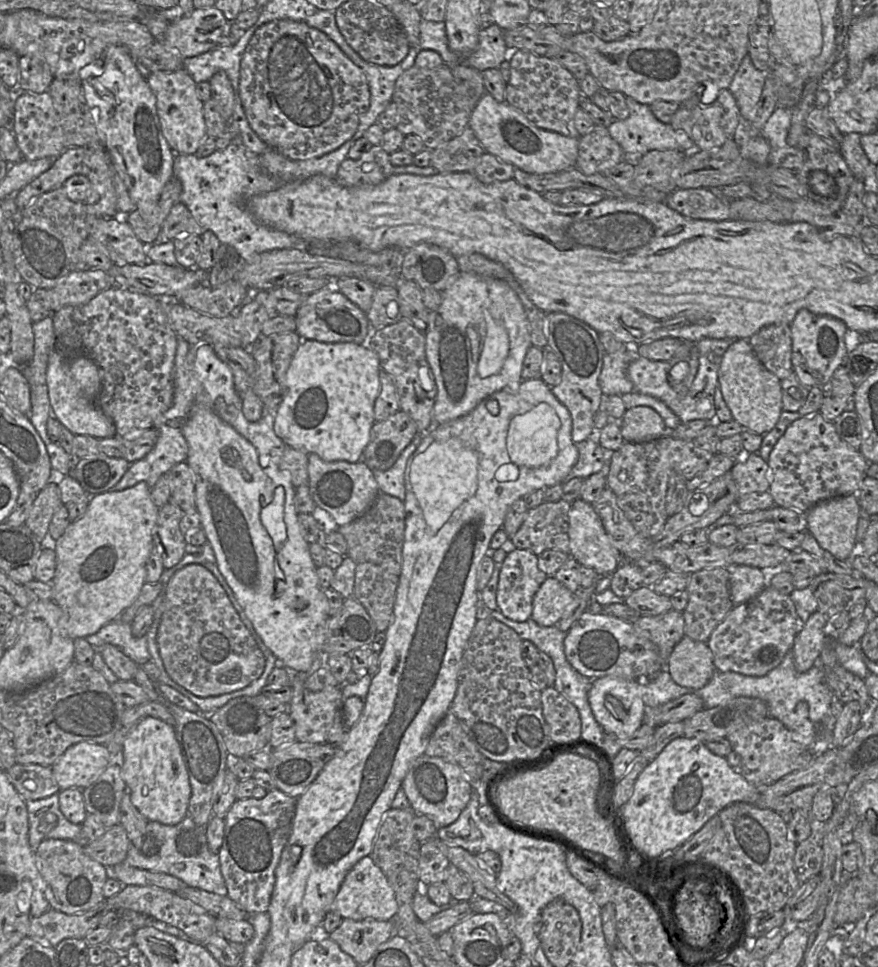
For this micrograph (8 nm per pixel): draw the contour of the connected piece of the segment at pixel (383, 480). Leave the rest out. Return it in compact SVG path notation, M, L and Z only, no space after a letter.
M419 434L401 453L395 464L385 471L372 470L375 480L381 493L397 497L399 500L405 500L405 479L404 473L410 456L417 450L422 440L422 434Z

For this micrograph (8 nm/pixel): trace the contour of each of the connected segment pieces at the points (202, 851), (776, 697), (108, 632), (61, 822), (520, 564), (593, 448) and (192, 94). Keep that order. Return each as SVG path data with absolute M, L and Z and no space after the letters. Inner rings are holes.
M187 815L176 825L149 821L148 831L149 835L155 839L158 847L157 853L146 856L131 844L124 863L140 869L170 874L179 878L188 886L227 896L228 890L221 873L219 855L209 849L205 827L196 825Z
M792 651L785 655L776 668L764 676L715 671L706 685L694 692L702 700L704 708L707 709L725 704L739 696L760 698L768 706L769 717L781 721L786 728L792 731L792 737L795 741L807 748L811 747L814 756L832 747L832 733L836 718L831 714L830 704L834 700L834 695L827 686L824 671L818 663L808 671L799 673L794 665ZM799 701L808 704L807 718L800 718L795 712L795 706ZM819 725L821 725L821 733Z
M116 619L84 639L94 648L112 644L139 666L151 660L147 646L147 634L135 637L132 634L131 623Z
M59 792L37 800L25 800L28 814L28 840L36 853L41 841L62 839L79 842L81 825L68 821L59 808Z
M509 548L499 571L496 591L498 610L513 621L528 620L532 614L533 597L547 577L537 555L528 549Z
M592 436L576 444L579 457L572 468L569 477L587 479L589 476L601 472L606 466L605 450L598 443L596 436Z
M183 68L177 71L151 72L147 82L156 97L156 109L162 134L175 154L195 154L207 137L203 102L196 93L196 83Z

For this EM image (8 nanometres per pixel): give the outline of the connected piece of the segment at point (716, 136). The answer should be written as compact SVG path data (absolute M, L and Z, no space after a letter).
M702 84L702 92L701 93L695 93L695 95L693 97L691 97L690 99L686 100L684 103L681 103L681 104L678 104L678 108L675 112L675 114L673 115L672 119L671 119L671 122L670 122L670 126L674 129L674 130L677 130L677 131L684 131L688 137L695 143L695 145L697 146L697 148L700 150L700 151L706 151L706 150L712 150L712 149L715 149L715 148L719 148L721 147L722 145L724 145L728 140L733 140L735 139L735 137L737 137L739 135L739 131L741 130L741 127L742 125L744 124L742 118L741 118L741 115L740 115L740 111L739 111L739 108L738 108L738 105L736 103L736 100L733 96L733 94L731 93L730 89L722 89L720 90L719 92L719 96L718 98L715 100L714 103L712 104L704 104L701 102L701 96L702 96L702 93L705 91L706 87L704 84Z

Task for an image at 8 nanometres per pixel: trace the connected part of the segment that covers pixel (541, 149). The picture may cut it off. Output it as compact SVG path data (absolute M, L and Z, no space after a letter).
M485 93L469 119L469 127L484 147L486 153L531 174L559 172L576 167L579 137L564 136L534 125L517 108L506 101L498 102Z

